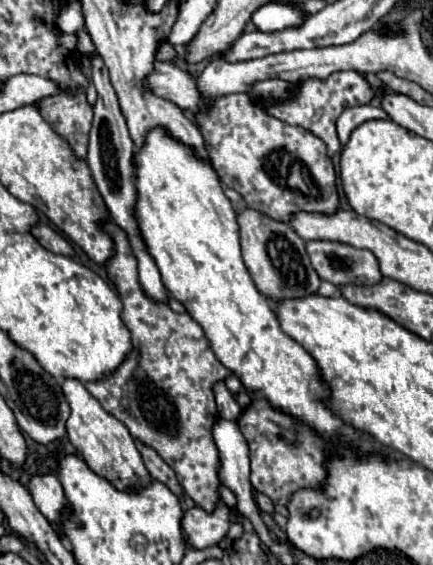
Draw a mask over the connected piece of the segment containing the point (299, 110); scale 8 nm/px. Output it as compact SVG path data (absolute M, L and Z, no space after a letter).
M341 70L341 72L333 72L327 80L311 78L311 80L301 82L291 100L265 104L265 110L271 116L275 116L275 118L279 118L279 120L283 120L287 124L301 126L301 128L313 132L315 136L319 136L327 144L329 156L333 156L333 154L337 154L341 150L341 144L339 144L339 138L337 138L337 132L335 132L335 120L339 118L339 114L347 106L367 104L371 98L373 98L373 90L371 90L369 82L359 72L355 72L355 70Z

